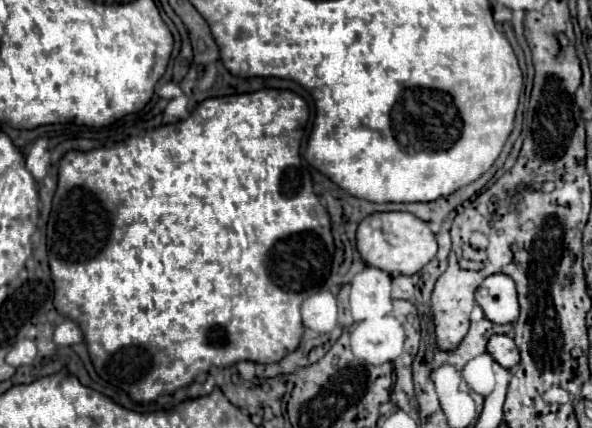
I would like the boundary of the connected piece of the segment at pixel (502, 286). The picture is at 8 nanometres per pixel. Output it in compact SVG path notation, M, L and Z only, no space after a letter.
M504 273L486 277L476 291L476 301L484 309L484 315L498 325L512 323L520 315L516 283Z

